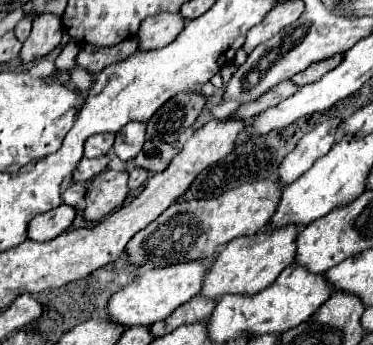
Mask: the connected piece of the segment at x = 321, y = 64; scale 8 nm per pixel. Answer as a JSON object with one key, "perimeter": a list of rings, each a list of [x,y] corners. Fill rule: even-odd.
{"perimeter":[[[334,55],[334,57],[326,59],[326,61],[318,61],[318,63],[310,65],[306,71],[302,71],[302,73],[294,75],[294,77],[292,77],[292,81],[294,81],[296,85],[314,83],[314,81],[318,81],[322,75],[326,75],[328,71],[332,71],[334,67],[338,67],[338,65],[340,65],[340,61],[342,61],[342,55]]]}

